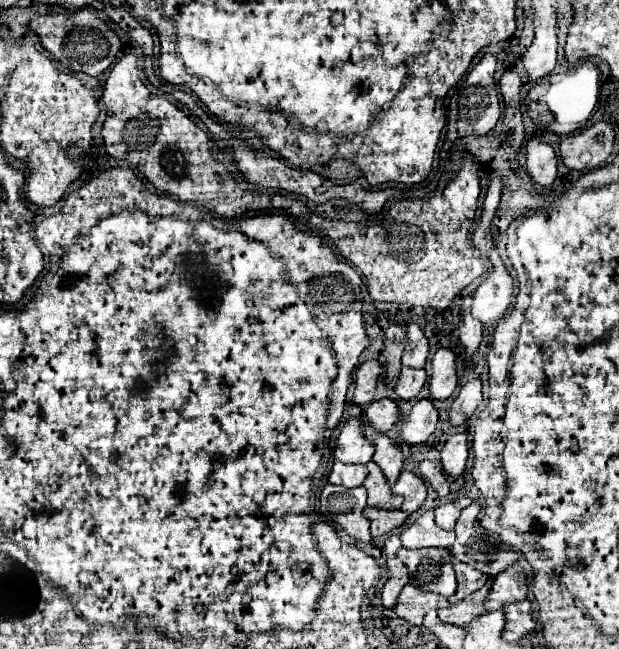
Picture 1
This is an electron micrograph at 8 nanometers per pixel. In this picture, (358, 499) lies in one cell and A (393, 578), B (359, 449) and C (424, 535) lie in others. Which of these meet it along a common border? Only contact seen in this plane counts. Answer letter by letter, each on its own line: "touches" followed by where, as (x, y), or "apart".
A: apart
B: apart
C: apart

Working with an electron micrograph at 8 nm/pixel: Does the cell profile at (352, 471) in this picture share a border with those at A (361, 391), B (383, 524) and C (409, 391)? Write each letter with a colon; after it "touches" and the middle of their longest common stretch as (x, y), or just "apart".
A: apart
B: apart
C: apart

